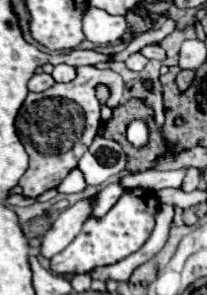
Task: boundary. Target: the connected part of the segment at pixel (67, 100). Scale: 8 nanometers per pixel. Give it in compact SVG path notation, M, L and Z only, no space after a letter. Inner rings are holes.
M78 66L78 74L68 84L54 84L46 92L30 92L24 100L24 106L18 114L16 128L20 134L28 134L32 144L26 144L26 152L30 156L30 168L20 180L24 196L36 198L42 192L56 188L66 174L78 166L78 160L92 144L94 136L100 128L100 102L96 98L96 86L104 84L110 90L106 100L108 106L118 106L124 93L124 81L120 74L110 68L96 66ZM32 98L40 98L32 102Z

